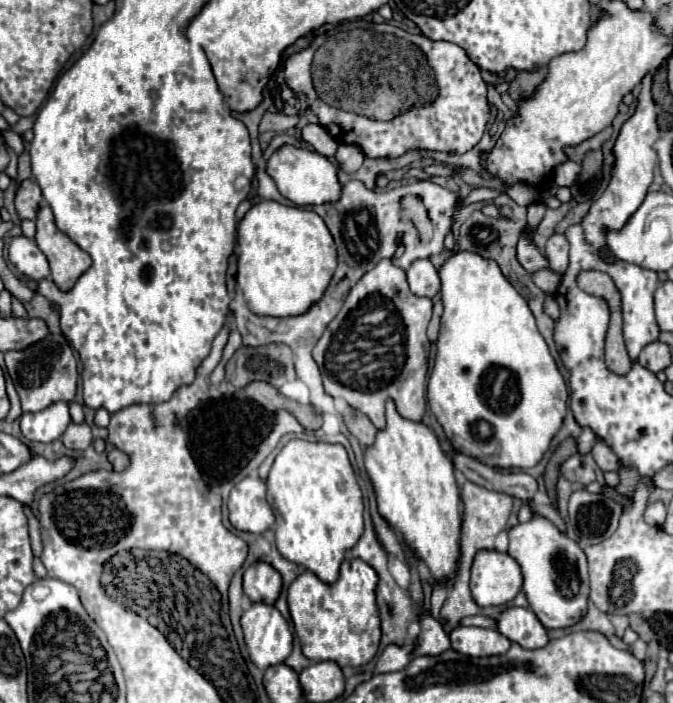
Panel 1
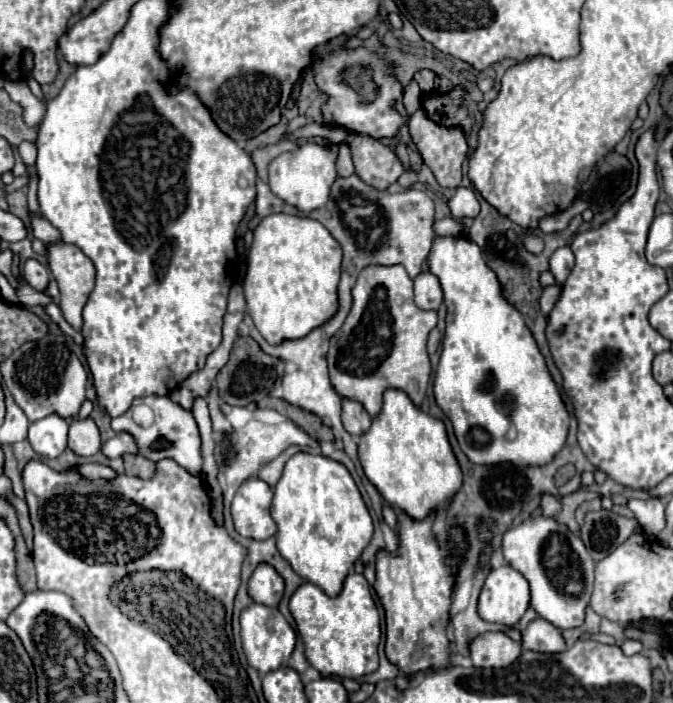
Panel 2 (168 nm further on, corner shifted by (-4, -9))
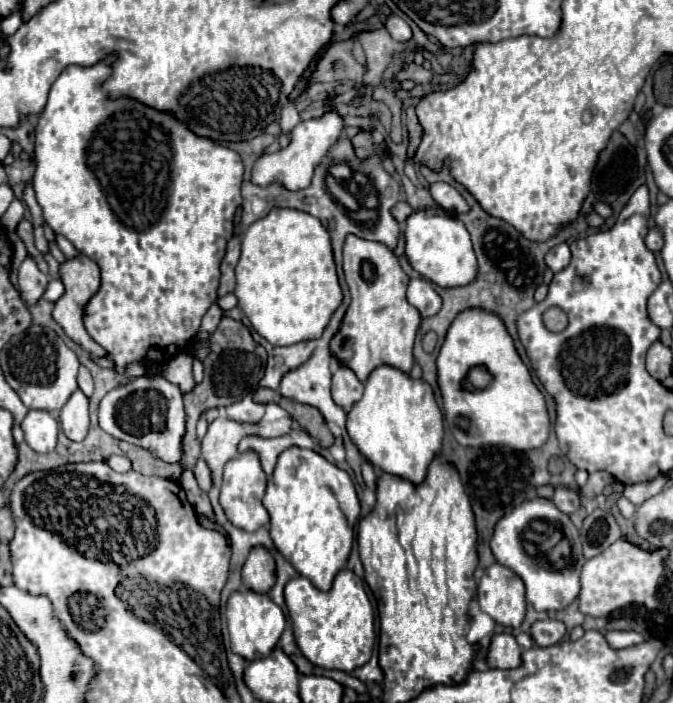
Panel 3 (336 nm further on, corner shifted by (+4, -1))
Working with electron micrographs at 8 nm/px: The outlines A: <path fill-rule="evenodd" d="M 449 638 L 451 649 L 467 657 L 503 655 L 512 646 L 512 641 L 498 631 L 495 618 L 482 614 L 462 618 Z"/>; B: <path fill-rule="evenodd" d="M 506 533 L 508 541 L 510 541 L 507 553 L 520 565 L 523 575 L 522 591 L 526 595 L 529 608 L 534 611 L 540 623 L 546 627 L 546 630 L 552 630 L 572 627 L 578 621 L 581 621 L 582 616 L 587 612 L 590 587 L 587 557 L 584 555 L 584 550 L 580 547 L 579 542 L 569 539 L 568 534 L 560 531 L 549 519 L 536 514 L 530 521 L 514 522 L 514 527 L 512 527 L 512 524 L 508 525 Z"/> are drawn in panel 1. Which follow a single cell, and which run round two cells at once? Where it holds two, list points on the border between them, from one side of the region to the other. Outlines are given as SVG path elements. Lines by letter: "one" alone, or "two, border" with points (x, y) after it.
A: two, border (459, 625), (478, 626), (496, 628)
B: one

